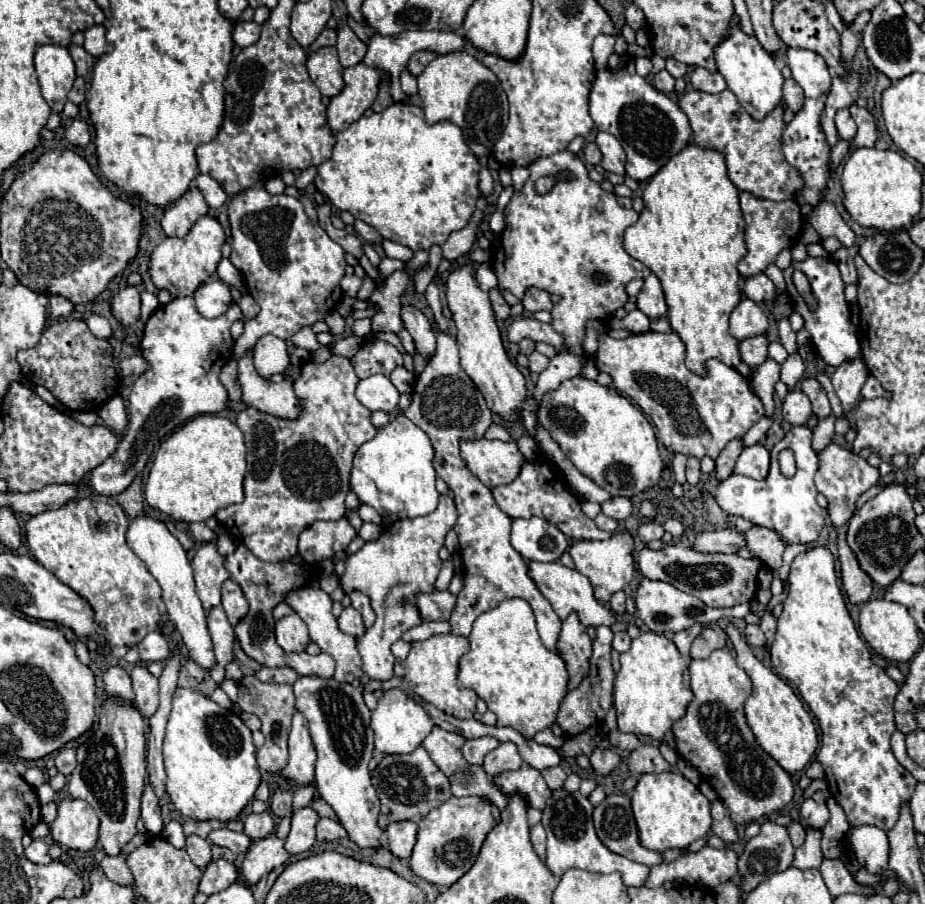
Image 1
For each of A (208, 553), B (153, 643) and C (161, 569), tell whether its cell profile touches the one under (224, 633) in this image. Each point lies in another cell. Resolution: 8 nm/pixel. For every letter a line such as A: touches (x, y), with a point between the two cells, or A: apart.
A: touches (212, 606)
B: apart
C: touches (211, 640)

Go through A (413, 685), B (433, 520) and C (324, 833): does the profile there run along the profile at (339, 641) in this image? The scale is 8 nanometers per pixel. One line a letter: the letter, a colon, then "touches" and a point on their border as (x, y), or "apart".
A: apart
B: touches (358, 653)
C: apart

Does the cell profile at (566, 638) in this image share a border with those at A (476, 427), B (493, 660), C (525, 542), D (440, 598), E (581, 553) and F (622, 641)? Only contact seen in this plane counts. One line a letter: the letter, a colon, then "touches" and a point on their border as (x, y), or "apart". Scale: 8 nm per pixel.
A: touches (558, 637)
B: touches (566, 669)
C: apart
D: apart
E: apart
F: apart

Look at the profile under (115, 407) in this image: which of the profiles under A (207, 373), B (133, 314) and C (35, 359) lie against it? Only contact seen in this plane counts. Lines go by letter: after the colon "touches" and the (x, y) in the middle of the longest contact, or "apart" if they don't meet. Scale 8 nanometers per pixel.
A: touches (127, 422)
B: apart
C: touches (106, 401)

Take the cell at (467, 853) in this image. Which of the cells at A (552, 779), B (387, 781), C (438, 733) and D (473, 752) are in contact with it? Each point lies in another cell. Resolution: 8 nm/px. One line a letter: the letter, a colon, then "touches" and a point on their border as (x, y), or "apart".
A: apart
B: touches (434, 807)
C: touches (473, 795)
D: apart

